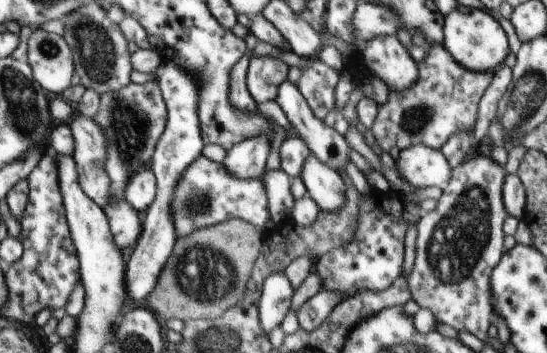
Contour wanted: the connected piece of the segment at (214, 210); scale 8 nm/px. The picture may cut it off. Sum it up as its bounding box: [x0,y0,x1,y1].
[170,155,271,237]

